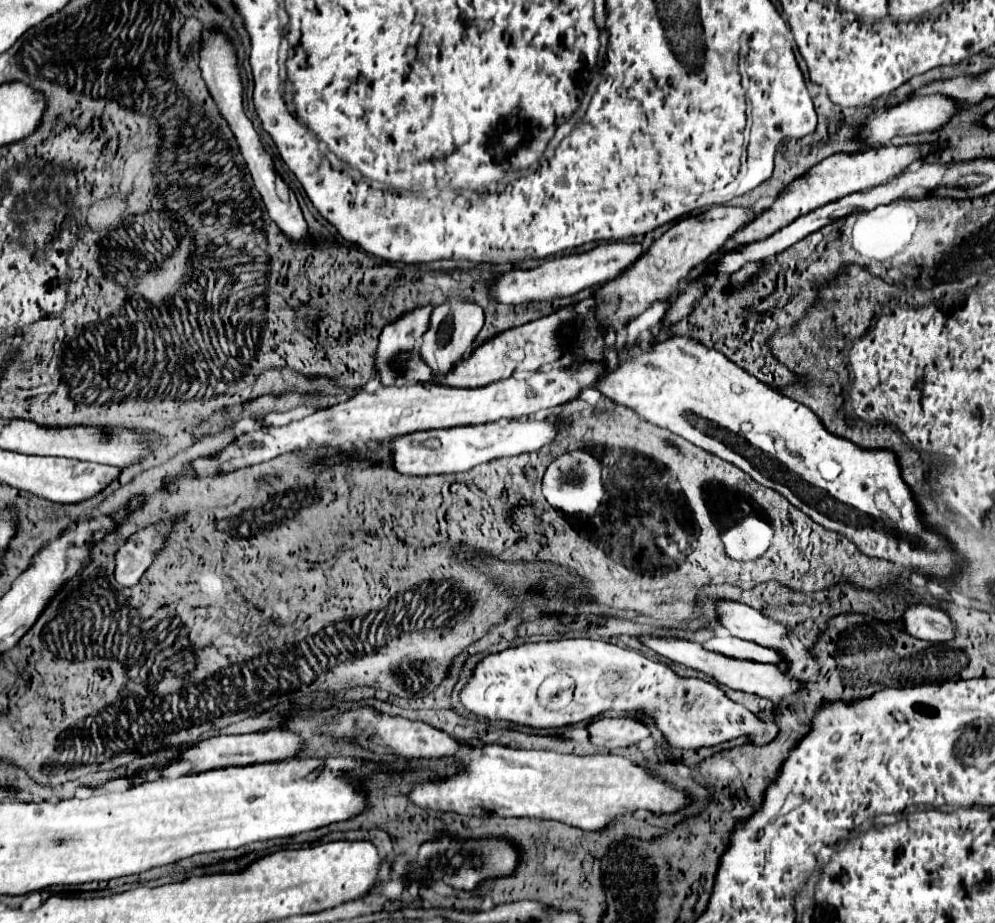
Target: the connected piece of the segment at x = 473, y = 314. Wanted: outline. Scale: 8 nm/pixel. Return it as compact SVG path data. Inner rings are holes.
M449 299L447 303L433 309L429 329L425 331L417 353L423 359L423 363L433 369L435 377L447 373L455 367L455 361L461 361L465 353L471 349L481 327L483 327L483 309L479 305L463 303L459 299Z

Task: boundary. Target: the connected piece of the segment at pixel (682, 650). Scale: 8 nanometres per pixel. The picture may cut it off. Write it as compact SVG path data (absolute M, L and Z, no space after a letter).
M639 635L637 637L643 645L647 645L649 649L653 649L655 653L681 663L685 667L691 669L699 669L705 675L713 677L717 683L729 687L729 689L737 689L737 691L745 691L745 693L755 693L759 697L767 697L773 703L779 703L779 699L783 699L787 693L799 689L799 683L789 679L787 675L783 675L775 665L767 665L767 663L757 663L757 661L739 661L735 657L723 657L723 653L711 653L709 649L703 649L701 643L693 641L693 639L679 639L679 637L655 637L655 635Z

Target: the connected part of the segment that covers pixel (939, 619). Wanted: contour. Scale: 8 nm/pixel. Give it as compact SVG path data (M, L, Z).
M923 603L907 605L901 621L903 621L905 629L917 639L925 639L925 641L953 639L951 619L943 611L939 611L931 605L923 605Z

